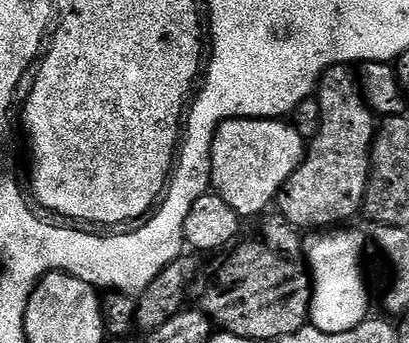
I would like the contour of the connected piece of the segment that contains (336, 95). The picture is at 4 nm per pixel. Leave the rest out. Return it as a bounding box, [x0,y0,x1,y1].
[275,65,375,232]

